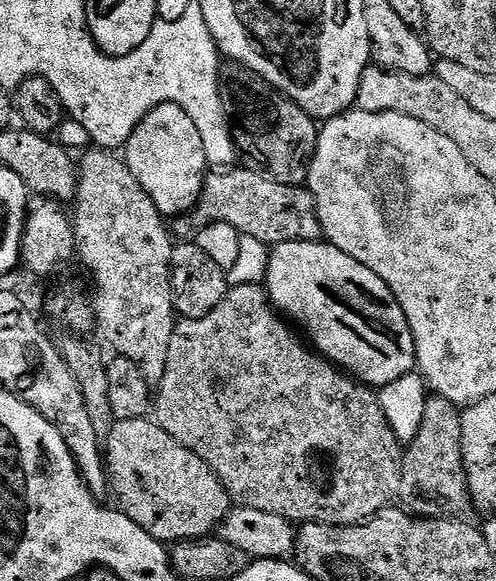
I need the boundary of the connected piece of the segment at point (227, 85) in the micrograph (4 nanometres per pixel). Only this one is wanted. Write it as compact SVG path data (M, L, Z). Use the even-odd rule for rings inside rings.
M225 61L220 64L219 78L221 81L221 94L225 101L225 117L229 120L230 124L235 125L232 128L233 141L237 144L238 152L242 156L246 155L250 159L254 168L260 169L268 178L274 179L279 185L287 185L288 187L300 187L309 178L309 166L313 160L313 154L317 148L317 132L319 130L318 120L312 119L307 113L303 113L303 109L299 109L299 105L295 105L295 101L291 101L285 95L282 95L280 91L275 90L272 85L267 81L263 81L255 73L251 73L243 64L235 63L232 61Z

